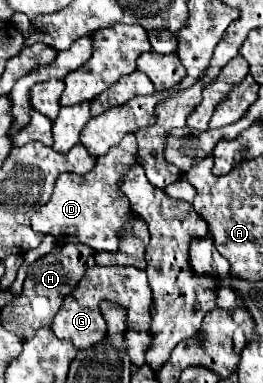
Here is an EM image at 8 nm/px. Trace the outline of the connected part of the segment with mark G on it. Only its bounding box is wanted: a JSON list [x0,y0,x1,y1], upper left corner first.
[52,266,152,366]

